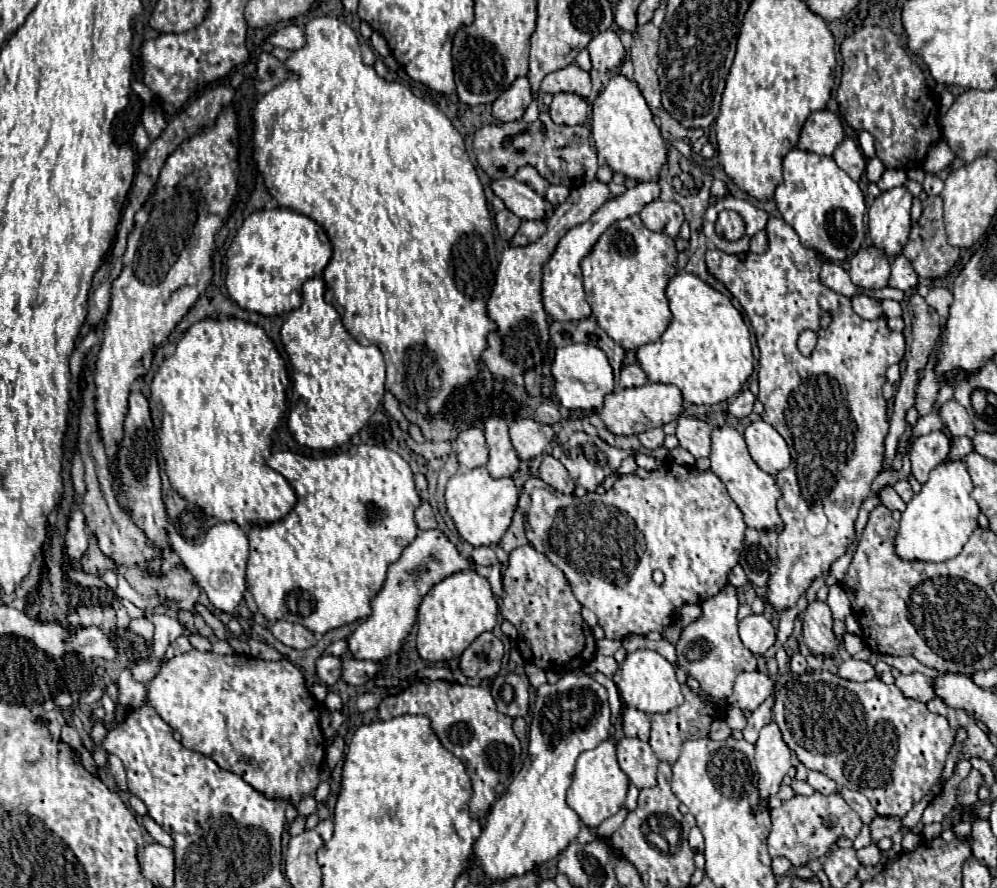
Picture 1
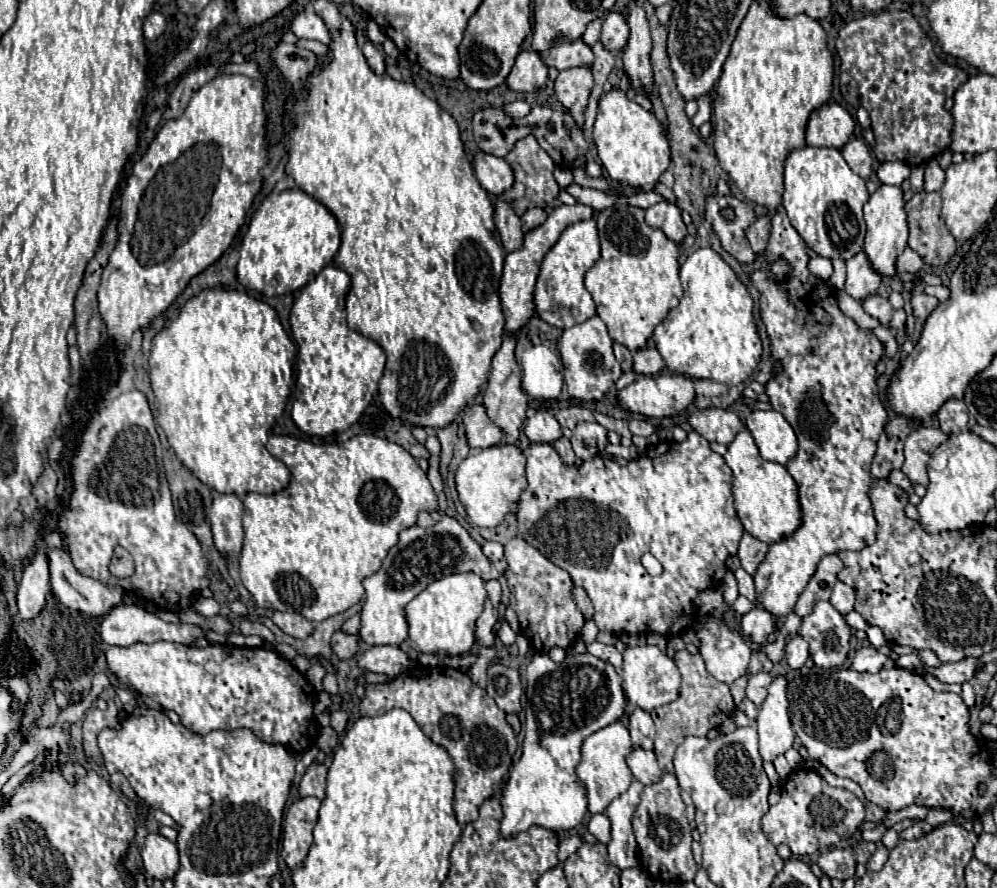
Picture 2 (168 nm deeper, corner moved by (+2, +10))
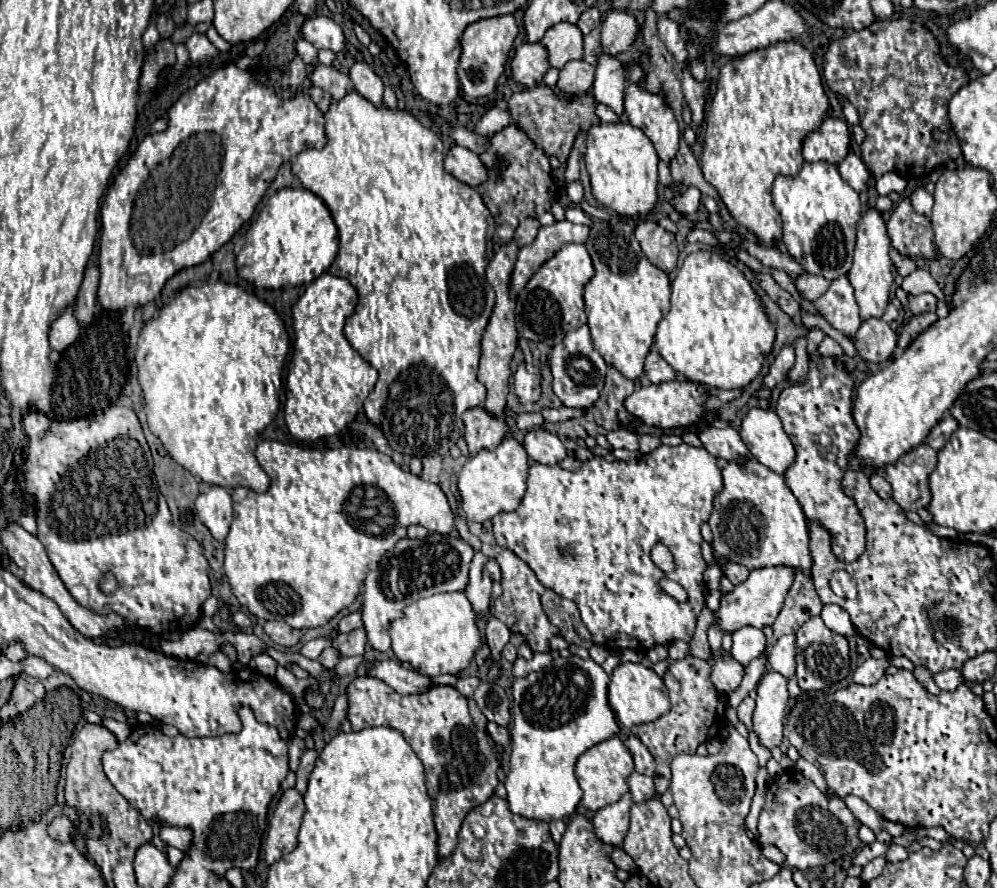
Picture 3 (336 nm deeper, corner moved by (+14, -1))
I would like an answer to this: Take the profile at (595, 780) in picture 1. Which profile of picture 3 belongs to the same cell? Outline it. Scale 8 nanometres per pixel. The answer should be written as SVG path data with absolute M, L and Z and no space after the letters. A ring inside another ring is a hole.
M614 736L610 740L604 740L596 746L592 746L590 750L586 750L578 762L576 762L576 778L578 778L578 784L584 792L582 796L582 806L586 810L600 810L608 804L614 804L620 800L622 794L628 792L628 786L626 786L626 778L634 772L634 760L632 760L632 754L626 750L624 742Z

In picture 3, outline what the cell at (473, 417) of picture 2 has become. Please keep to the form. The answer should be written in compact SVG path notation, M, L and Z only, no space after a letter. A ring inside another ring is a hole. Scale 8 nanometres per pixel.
M470 408L464 412L462 418L466 424L464 438L468 442L470 454L476 454L482 448L494 450L508 432L506 420L492 416L484 408Z

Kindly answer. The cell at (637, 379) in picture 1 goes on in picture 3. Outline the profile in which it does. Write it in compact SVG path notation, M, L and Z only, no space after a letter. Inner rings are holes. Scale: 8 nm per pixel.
M656 346L652 348L652 352L646 356L646 378L652 384L660 384L666 380L674 380L676 372L672 370L672 366L658 354Z

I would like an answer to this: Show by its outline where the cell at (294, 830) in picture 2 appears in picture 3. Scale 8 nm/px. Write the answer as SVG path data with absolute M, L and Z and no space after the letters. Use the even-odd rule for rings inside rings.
M296 788L284 790L268 820L268 834L264 848L268 864L274 864L284 854L294 850L302 816L304 816L302 794Z

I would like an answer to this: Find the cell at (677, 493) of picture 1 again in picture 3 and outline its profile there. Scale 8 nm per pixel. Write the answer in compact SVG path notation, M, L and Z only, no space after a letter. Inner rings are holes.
M662 444L660 448L656 448L654 452L642 456L638 462L634 464L628 464L628 462L620 462L620 460L614 460L614 462L606 462L604 458L600 456L594 456L590 460L584 462L584 466L578 470L578 472L568 472L560 466L544 466L544 464L532 464L530 466L530 472L528 472L528 490L526 490L526 496L522 498L520 506L516 512L502 512L502 514L496 514L492 518L492 524L494 524L494 536L496 540L502 540L502 546L512 550L514 554L518 554L536 574L536 578L550 590L554 590L556 594L568 598L568 600L574 600L580 608L580 614L582 614L582 622L586 624L586 628L590 630L592 638L596 644L600 646L608 646L608 648L618 648L618 650L624 650L624 648L652 648L656 644L660 646L668 646L672 640L684 640L684 642L690 642L692 640L692 634L694 634L694 628L696 628L696 618L704 606L704 582L702 582L702 572L706 570L706 562L702 558L702 552L700 552L700 544L702 544L702 534L700 534L700 524L706 522L710 518L710 512L712 512L712 500L714 496L722 490L722 474L720 474L720 468L716 466L716 458L710 456L704 448L694 448L694 446L688 446L688 444L680 444L680 446L666 446ZM656 542L662 542L664 546L668 546L668 550L674 554L674 560L676 560L676 570L674 572L662 572L658 570L658 566L650 560L650 550ZM662 578L668 578L668 580L674 580L678 582L680 586L684 586L684 590L688 592L688 598L686 602L678 602L676 598L668 596L662 588L660 588L660 580Z

